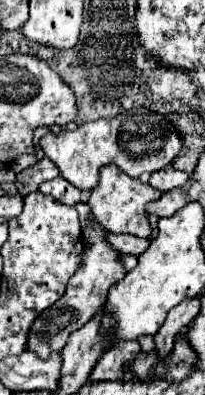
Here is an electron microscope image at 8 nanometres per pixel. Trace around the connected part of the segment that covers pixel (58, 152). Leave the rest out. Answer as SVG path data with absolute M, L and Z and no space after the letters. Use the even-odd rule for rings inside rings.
M129 110L117 118L101 118L81 124L77 130L61 130L59 134L47 134L39 140L45 156L57 164L61 176L79 190L93 190L99 182L101 166L115 164L125 174L139 178L141 174L157 172L173 162L183 148L177 128L153 110ZM127 142L127 148L123 148Z

